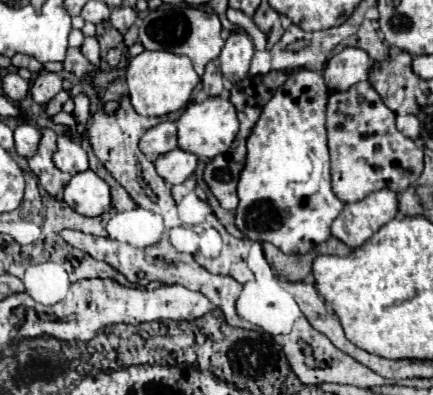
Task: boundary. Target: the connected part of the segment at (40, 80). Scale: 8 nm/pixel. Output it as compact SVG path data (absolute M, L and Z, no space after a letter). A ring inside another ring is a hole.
M42 72L42 74L38 74L36 82L32 84L30 94L32 94L34 102L46 104L46 102L50 102L60 90L62 90L62 76L60 76L60 74L54 74L54 72Z

